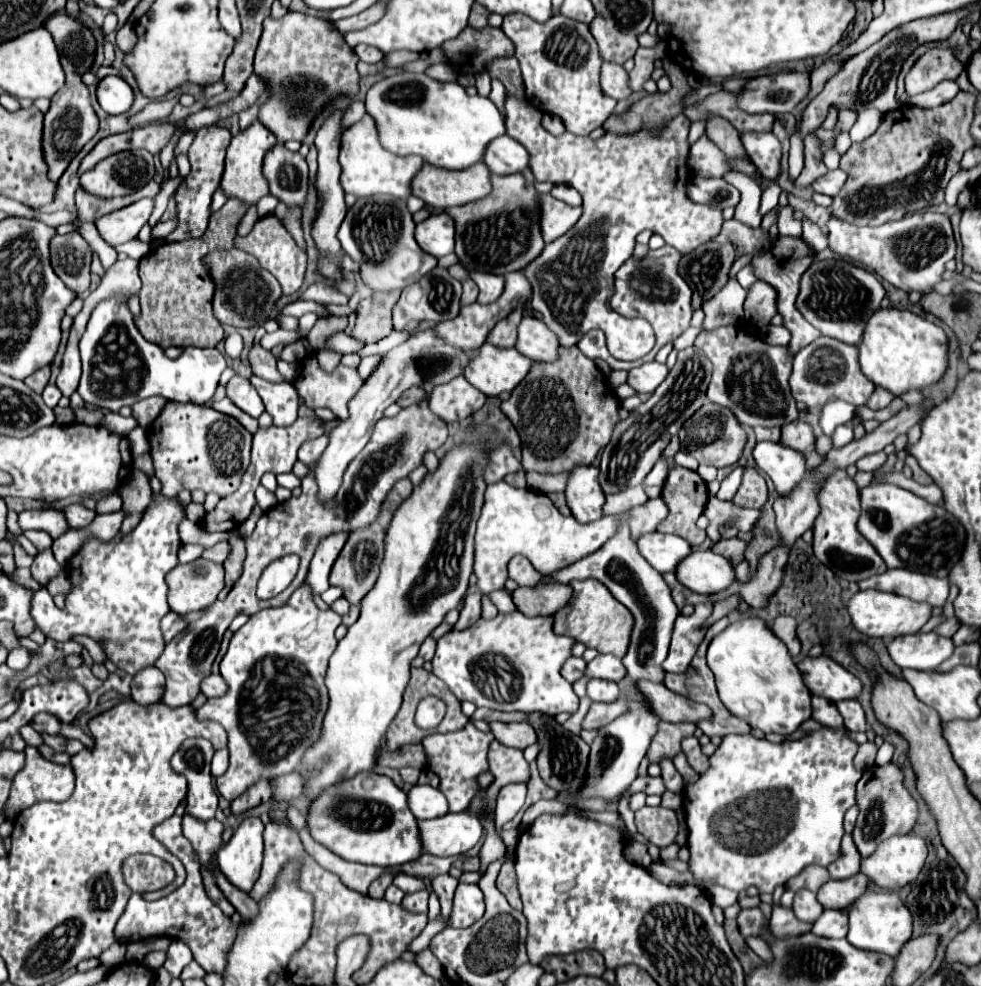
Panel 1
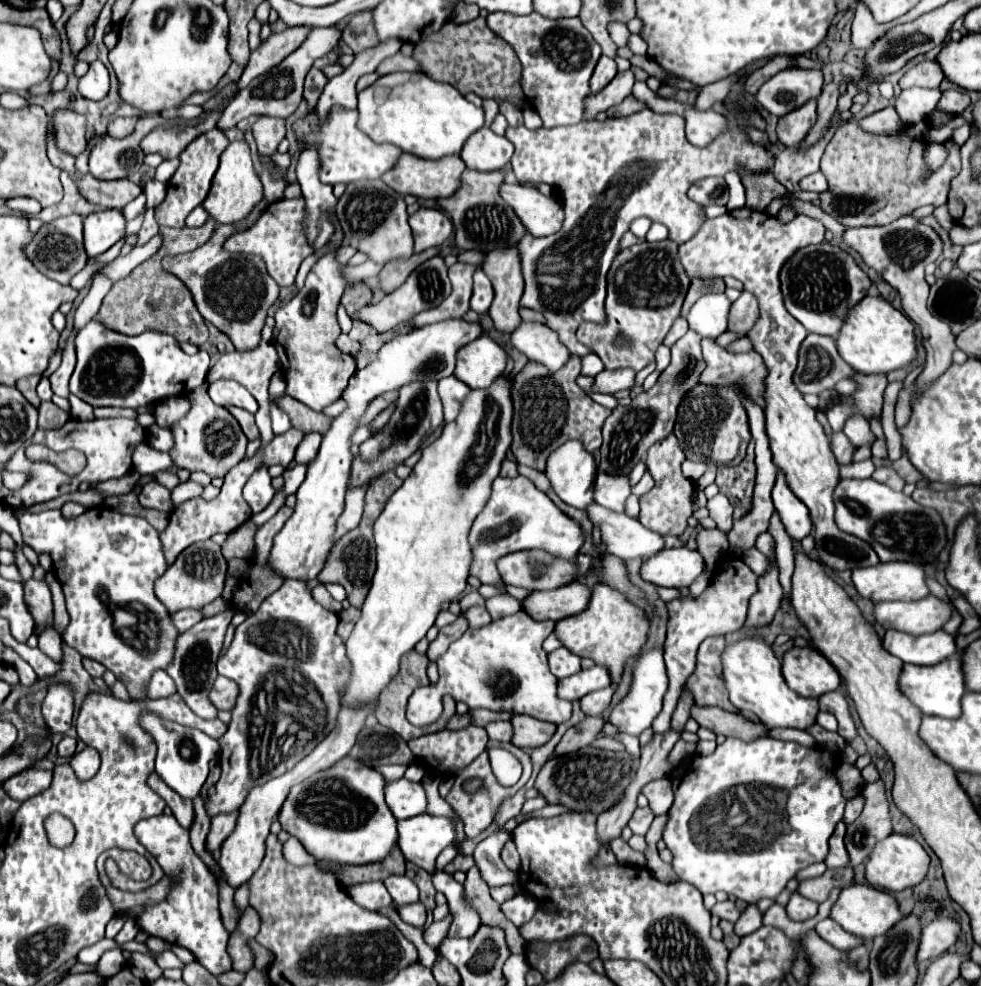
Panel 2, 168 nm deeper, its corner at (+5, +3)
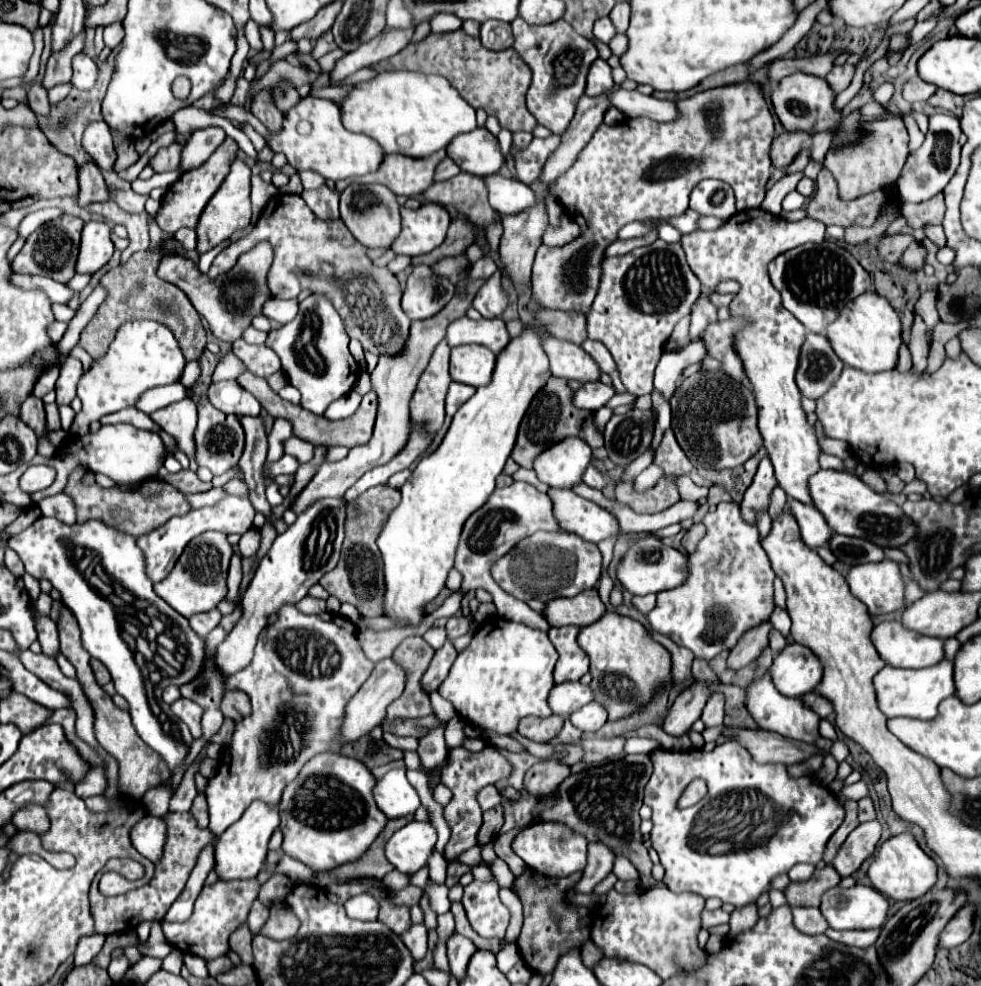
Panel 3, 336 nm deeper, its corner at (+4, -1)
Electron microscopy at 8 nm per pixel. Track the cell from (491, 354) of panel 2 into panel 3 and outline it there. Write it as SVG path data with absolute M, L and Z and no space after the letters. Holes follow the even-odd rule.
M481 344L457 346L451 350L451 378L469 386L485 386L495 370L495 352Z

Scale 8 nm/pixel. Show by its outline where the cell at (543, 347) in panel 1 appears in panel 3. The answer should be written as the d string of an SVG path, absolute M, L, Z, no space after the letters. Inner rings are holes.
M547 336L543 338L543 350L549 356L553 376L579 382L599 380L599 368L595 360L587 352L583 352L581 346Z

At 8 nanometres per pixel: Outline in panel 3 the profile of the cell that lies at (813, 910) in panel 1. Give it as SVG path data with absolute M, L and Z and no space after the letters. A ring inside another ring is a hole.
M791 908L793 924L803 934L823 934L827 930L827 920L819 908Z

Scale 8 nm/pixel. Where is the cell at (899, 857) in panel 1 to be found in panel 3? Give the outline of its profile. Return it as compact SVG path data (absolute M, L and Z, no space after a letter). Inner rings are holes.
M903 832L879 846L869 868L869 880L875 890L893 900L913 900L929 892L931 886L937 882L937 864L919 848L909 832Z

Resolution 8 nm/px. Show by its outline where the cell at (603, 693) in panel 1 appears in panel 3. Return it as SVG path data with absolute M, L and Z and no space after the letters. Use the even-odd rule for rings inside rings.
M599 702L585 704L583 708L579 708L577 712L571 714L571 722L573 722L573 726L577 726L583 732L597 732L607 722L605 706Z

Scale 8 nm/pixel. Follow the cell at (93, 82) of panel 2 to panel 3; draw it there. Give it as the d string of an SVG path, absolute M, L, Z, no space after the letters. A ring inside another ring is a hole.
M77 54L73 60L73 86L79 90L91 90L99 78L97 64L85 54Z

